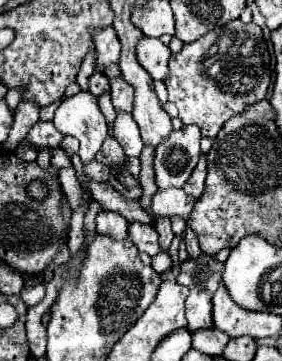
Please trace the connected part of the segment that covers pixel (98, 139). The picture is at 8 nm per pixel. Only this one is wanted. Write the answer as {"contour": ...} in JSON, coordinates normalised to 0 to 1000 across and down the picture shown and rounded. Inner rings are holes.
{"contour":[[[284,252],[220,274],[184,341],[227,374],[255,374],[284,391],[277,429],[291,446],[326,446],[362,391],[383,380],[383,341],[319,252]]]}

